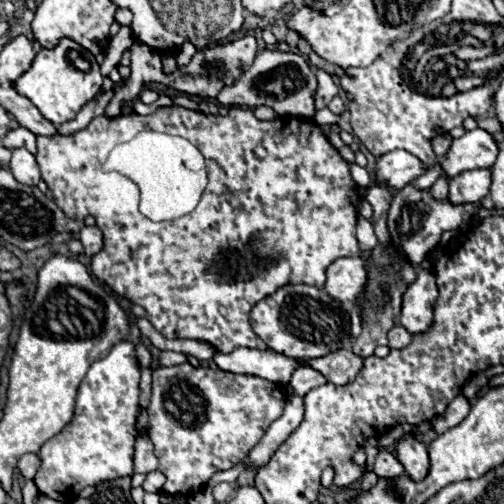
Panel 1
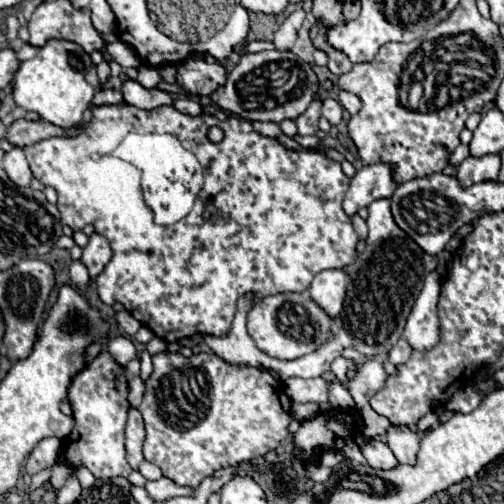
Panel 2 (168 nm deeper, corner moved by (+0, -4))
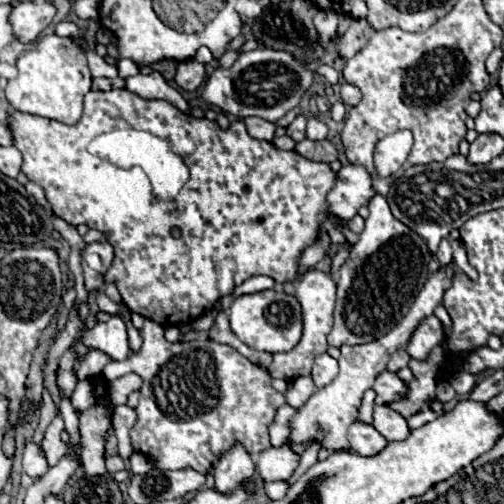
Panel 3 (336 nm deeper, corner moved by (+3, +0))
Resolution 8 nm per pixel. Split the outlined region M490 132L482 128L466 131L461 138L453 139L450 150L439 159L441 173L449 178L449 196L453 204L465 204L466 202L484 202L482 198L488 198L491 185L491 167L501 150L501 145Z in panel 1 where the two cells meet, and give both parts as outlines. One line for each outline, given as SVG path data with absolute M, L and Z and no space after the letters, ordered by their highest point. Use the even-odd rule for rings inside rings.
M482 128L466 131L461 138L453 139L450 150L439 159L441 173L449 179L476 168L491 169L501 150L501 145L490 132Z
M476 168L460 172L449 179L449 196L453 204L465 204L466 202L484 202L482 198L488 198L491 185L491 169Z

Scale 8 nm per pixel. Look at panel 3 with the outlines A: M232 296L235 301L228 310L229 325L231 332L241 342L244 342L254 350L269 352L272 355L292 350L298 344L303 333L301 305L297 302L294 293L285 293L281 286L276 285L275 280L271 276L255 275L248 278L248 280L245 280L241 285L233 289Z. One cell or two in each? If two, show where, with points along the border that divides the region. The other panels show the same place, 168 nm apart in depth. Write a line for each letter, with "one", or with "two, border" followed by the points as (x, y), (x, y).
A: two, border (277, 286), (255, 292), (234, 297)

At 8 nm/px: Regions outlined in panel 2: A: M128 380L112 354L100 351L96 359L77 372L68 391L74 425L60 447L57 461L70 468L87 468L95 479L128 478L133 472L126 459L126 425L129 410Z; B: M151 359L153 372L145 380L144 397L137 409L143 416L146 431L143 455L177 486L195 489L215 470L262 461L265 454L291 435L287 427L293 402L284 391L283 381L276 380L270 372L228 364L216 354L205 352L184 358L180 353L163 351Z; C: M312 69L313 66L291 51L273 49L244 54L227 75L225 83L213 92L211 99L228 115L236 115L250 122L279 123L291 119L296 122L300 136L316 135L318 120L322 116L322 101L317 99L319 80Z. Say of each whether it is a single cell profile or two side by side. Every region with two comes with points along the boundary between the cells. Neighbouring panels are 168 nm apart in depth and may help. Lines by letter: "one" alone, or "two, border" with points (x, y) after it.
A: one
B: one
C: two, border (316, 98), (306, 109), (295, 121)

